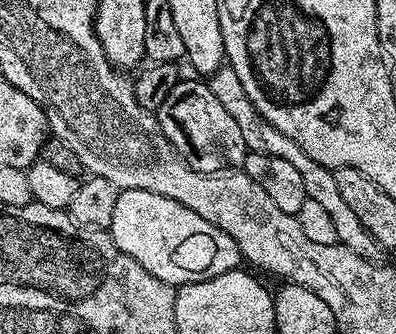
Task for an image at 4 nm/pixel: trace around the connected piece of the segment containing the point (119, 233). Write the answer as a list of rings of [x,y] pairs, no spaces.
[[[120,190],[109,233],[118,250],[133,256],[133,260],[137,260],[145,272],[153,272],[157,280],[165,280],[176,288],[221,276],[236,269],[241,262],[233,236],[197,216],[193,208],[185,208],[185,204],[157,192]]]

